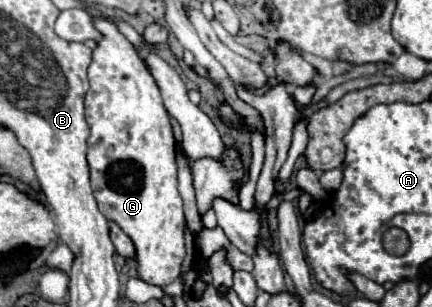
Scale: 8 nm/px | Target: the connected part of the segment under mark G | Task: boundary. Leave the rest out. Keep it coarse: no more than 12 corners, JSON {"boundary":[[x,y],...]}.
{"boundary":[[116,25],[88,69],[98,209],[166,287],[186,257],[174,133]]}

